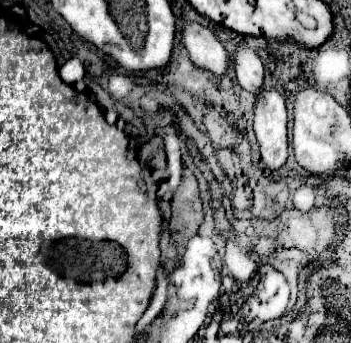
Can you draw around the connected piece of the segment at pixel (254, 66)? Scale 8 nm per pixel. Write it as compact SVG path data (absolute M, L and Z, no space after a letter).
M238 47L234 57L236 81L242 89L250 91L252 95L260 95L264 83L264 67L260 57L250 47Z

